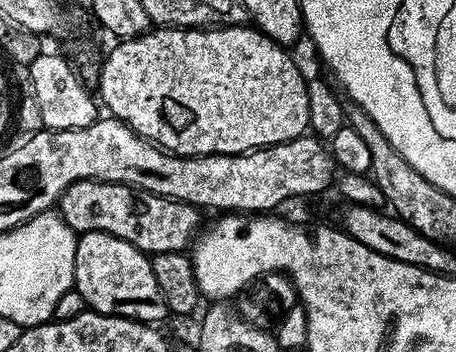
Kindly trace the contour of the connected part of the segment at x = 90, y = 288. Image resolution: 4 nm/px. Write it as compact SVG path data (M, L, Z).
M85 232L76 241L76 278L74 288L80 292L87 307L103 316L125 316L127 320L138 320L155 325L156 320L169 315L166 302L154 282L152 261L139 248L117 236L108 236L104 232Z

